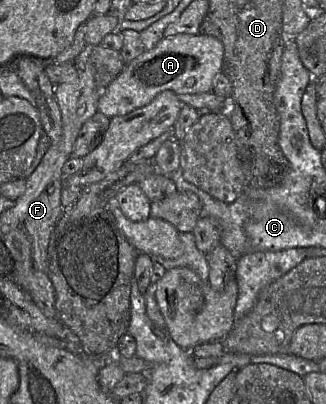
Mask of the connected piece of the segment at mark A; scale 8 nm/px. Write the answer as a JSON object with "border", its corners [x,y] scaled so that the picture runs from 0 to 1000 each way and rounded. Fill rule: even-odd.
{"border":[[[549,84],[500,94],[472,119],[442,126],[399,156],[383,158],[304,243],[298,272],[340,295],[356,287],[380,287],[420,267],[448,262],[503,225],[528,225],[540,235],[650,228],[656,198],[684,173],[684,144],[684,106],[660,92],[623,84]]]}

